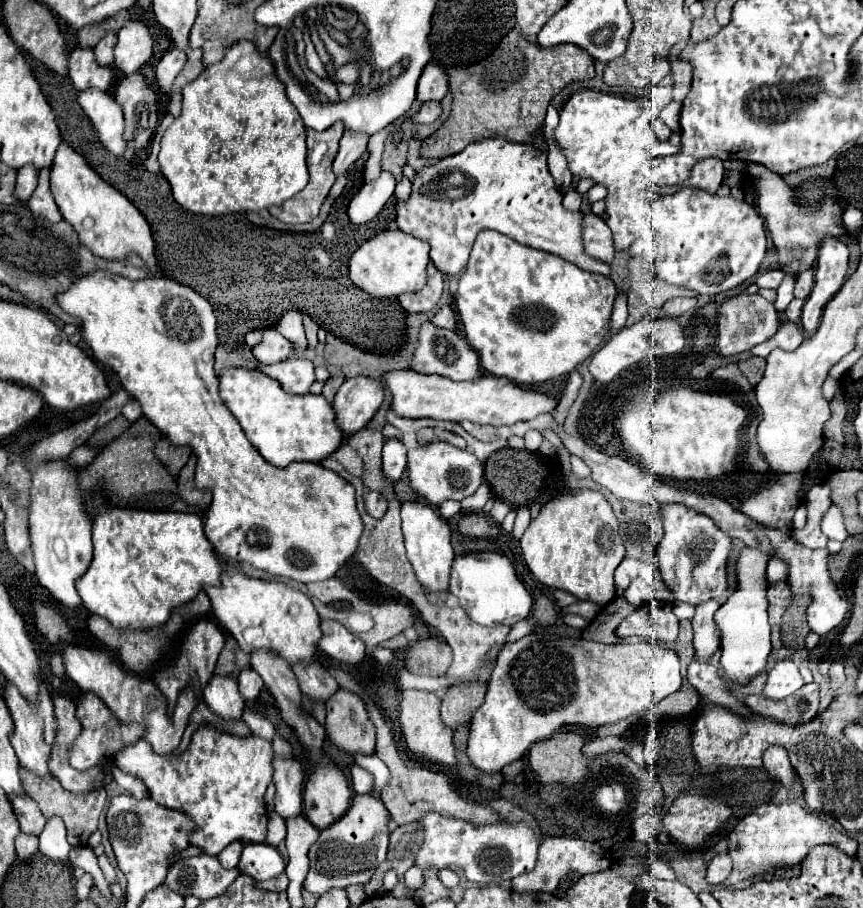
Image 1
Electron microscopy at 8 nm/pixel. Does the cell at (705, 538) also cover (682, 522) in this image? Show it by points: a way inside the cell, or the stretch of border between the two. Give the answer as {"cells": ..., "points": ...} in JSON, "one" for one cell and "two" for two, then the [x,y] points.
{"cells":"one","points":[[691,532]]}

